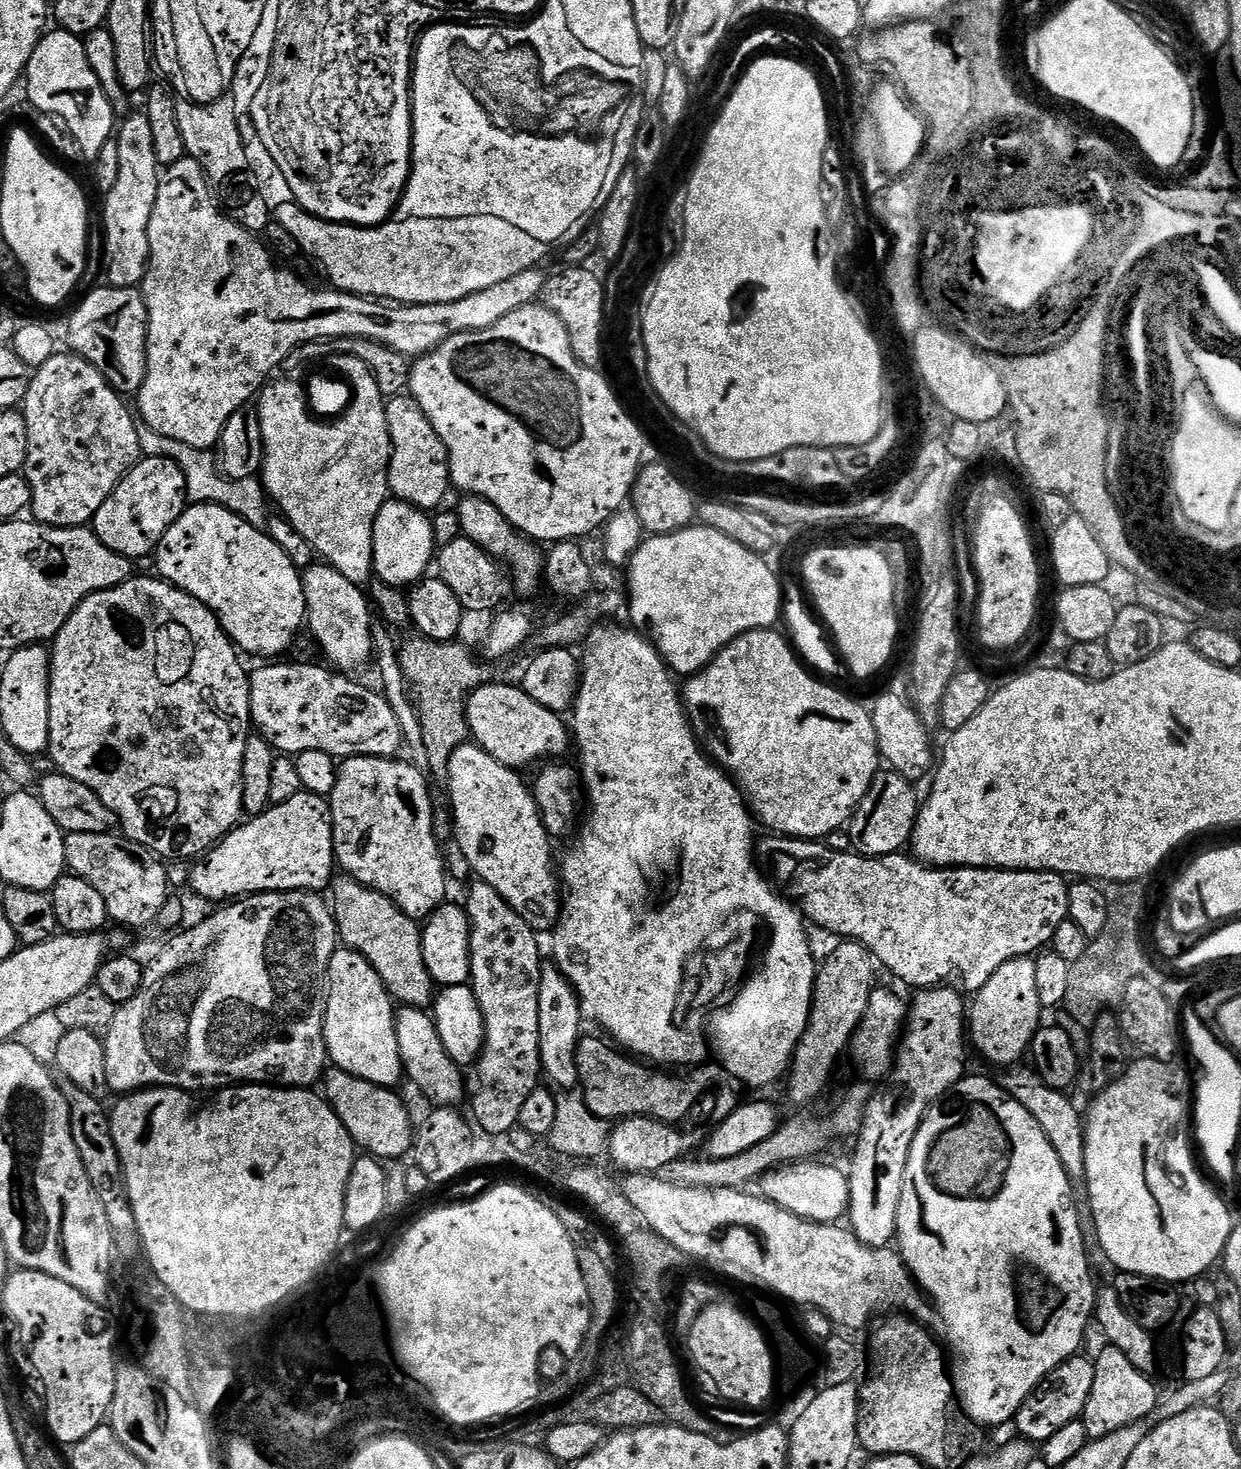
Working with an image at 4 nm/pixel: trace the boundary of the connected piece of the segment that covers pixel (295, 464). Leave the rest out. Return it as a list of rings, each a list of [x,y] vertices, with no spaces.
[[[353,358],[350,362],[354,376],[358,378],[356,385],[356,408],[348,412],[348,420],[340,420],[340,424],[332,424],[332,428],[320,428],[320,424],[308,424],[308,416],[304,416],[304,408],[300,408],[300,396],[304,393],[303,383],[296,380],[276,380],[264,385],[258,396],[258,403],[255,405],[256,413],[262,426],[262,442],[264,443],[264,466],[262,469],[262,483],[264,491],[270,497],[271,503],[276,504],[284,511],[286,519],[292,523],[292,528],[317,552],[317,557],[323,558],[333,568],[338,569],[351,584],[361,586],[367,585],[373,577],[372,571],[372,543],[374,542],[374,522],[378,518],[378,510],[382,510],[385,500],[389,499],[388,491],[388,463],[392,457],[392,443],[390,442],[390,426],[386,426],[386,403],[385,396],[378,390],[378,382],[372,376],[372,369],[368,363],[359,358]]]

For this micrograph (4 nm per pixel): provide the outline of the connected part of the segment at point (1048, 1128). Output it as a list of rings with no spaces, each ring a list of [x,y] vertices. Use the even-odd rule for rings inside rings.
[[[1016,1066],[1008,1072],[1002,1079],[1002,1087],[1009,1096],[1013,1096],[1042,1126],[1042,1134],[1050,1138],[1050,1146],[1054,1146],[1054,1154],[1062,1162],[1069,1180],[1072,1181],[1073,1189],[1080,1190],[1084,1188],[1084,1179],[1086,1178],[1086,1138],[1084,1137],[1086,1129],[1086,1120],[1070,1101],[1067,1100],[1065,1093],[1059,1088],[1046,1086],[1043,1080],[1036,1075],[1031,1067]]]

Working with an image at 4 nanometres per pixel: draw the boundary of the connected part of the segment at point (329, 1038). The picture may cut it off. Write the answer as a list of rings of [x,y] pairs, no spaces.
[[[337,947],[330,958],[326,973],[326,1003],[324,1005],[324,1041],[335,1067],[346,1070],[366,1082],[392,1088],[405,1075],[398,1054],[394,1001],[384,988],[382,978],[366,962],[366,958],[351,948]]]

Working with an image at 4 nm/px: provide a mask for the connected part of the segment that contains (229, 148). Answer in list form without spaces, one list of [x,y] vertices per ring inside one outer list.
[[[180,98],[176,102],[176,113],[185,153],[200,163],[213,185],[219,186],[231,176],[249,171],[246,145],[239,133],[235,104],[230,98],[221,98],[212,104],[195,104],[187,98]]]

